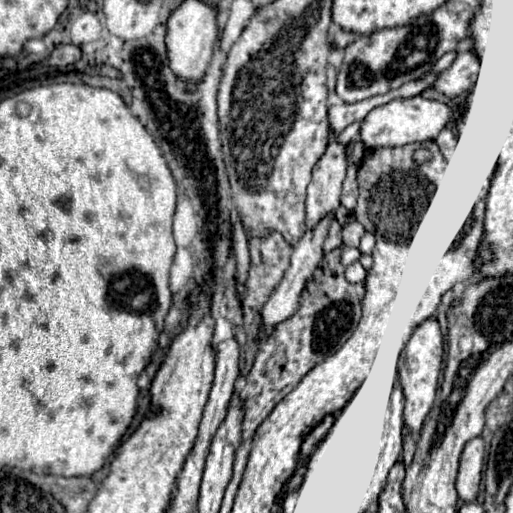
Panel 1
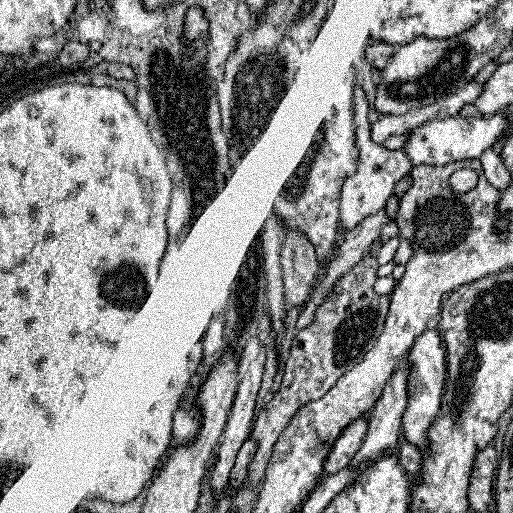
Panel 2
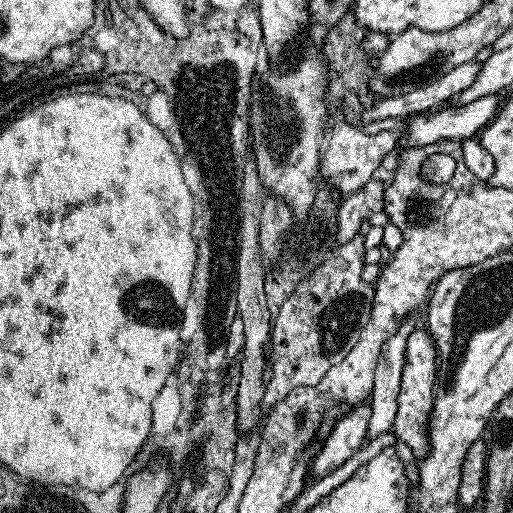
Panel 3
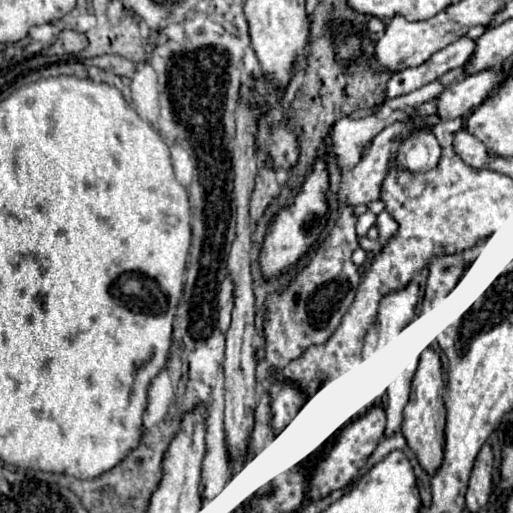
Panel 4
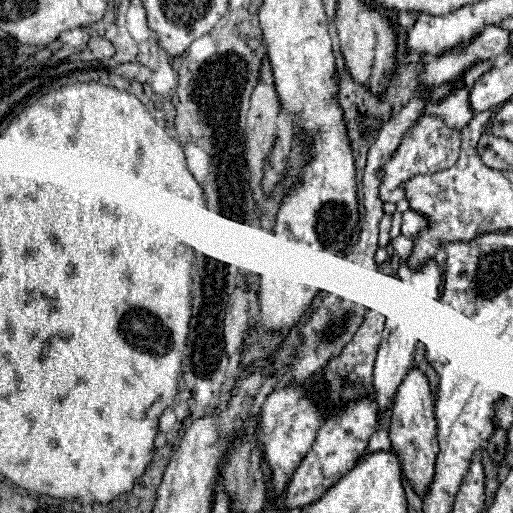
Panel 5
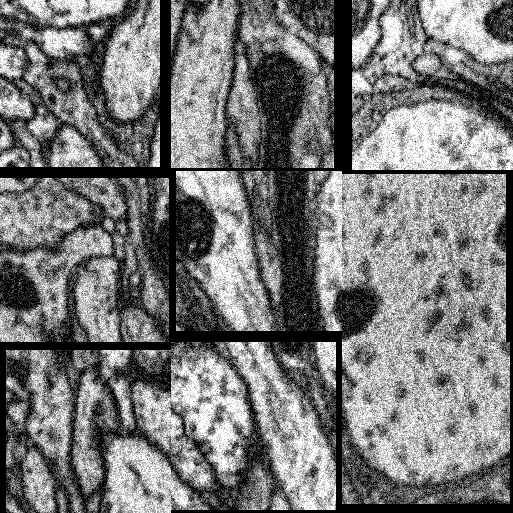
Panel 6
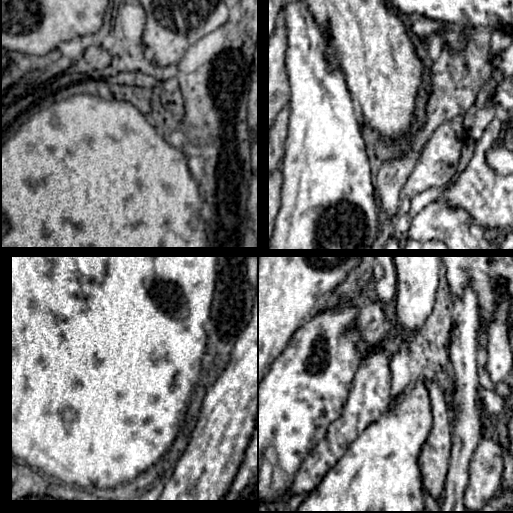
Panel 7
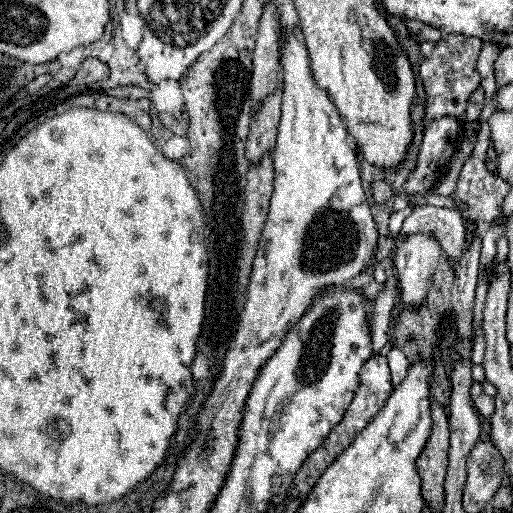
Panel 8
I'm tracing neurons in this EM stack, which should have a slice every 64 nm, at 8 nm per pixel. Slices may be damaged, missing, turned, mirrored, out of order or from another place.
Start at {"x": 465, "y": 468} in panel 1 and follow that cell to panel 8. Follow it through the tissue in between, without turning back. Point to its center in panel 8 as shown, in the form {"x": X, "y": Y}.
{"x": 485, "y": 467}

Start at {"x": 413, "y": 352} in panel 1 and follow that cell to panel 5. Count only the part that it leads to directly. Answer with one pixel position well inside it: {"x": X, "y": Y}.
{"x": 412, "y": 431}

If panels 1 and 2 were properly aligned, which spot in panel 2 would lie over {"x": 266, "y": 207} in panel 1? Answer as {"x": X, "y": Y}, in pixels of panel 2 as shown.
{"x": 301, "y": 224}

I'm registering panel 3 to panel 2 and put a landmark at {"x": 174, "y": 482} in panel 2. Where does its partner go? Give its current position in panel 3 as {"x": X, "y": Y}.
{"x": 151, "y": 468}

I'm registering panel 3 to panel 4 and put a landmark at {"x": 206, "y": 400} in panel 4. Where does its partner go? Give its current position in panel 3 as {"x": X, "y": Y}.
{"x": 215, "y": 409}

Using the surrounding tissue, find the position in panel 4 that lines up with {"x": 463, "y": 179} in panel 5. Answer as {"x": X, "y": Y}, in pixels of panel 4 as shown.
{"x": 443, "y": 179}

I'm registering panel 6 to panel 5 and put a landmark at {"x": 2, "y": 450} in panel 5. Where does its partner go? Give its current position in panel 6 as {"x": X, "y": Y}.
{"x": 503, "y": 431}

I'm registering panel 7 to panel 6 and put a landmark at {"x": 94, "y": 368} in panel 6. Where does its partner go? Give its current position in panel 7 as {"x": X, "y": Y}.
{"x": 425, "y": 359}

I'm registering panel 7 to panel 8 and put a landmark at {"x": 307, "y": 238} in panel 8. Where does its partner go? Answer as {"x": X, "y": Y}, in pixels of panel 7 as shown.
{"x": 319, "y": 230}

